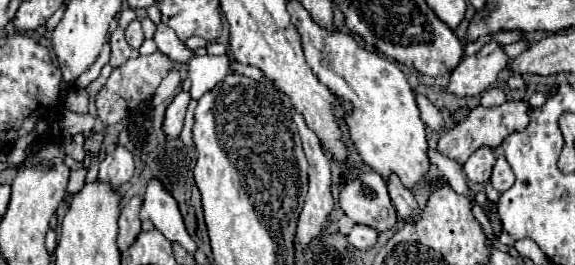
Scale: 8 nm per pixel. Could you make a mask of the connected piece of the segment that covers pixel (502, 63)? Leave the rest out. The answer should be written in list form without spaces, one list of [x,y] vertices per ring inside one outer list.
[[[489,42],[475,56],[463,58],[463,62],[451,70],[447,92],[459,98],[477,96],[495,82],[497,74],[507,66],[507,62],[509,56],[499,48],[499,44]]]

